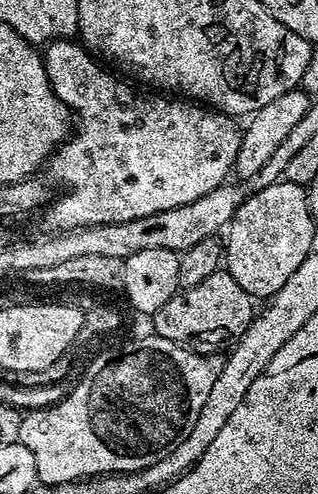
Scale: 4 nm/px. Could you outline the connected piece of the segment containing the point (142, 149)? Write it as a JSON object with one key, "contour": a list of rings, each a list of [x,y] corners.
{"contour":[[[59,38],[48,43],[43,50],[43,61],[53,91],[69,107],[75,119],[71,136],[53,151],[53,157],[47,163],[47,170],[65,185],[66,190],[65,198],[54,197],[43,211],[50,231],[66,232],[81,226],[115,224],[139,220],[155,212],[167,212],[191,204],[191,200],[199,200],[199,196],[207,196],[207,192],[230,177],[242,131],[230,115],[192,100],[146,92],[136,85],[128,86],[123,79],[108,74],[104,70],[106,67],[77,40]]]}

